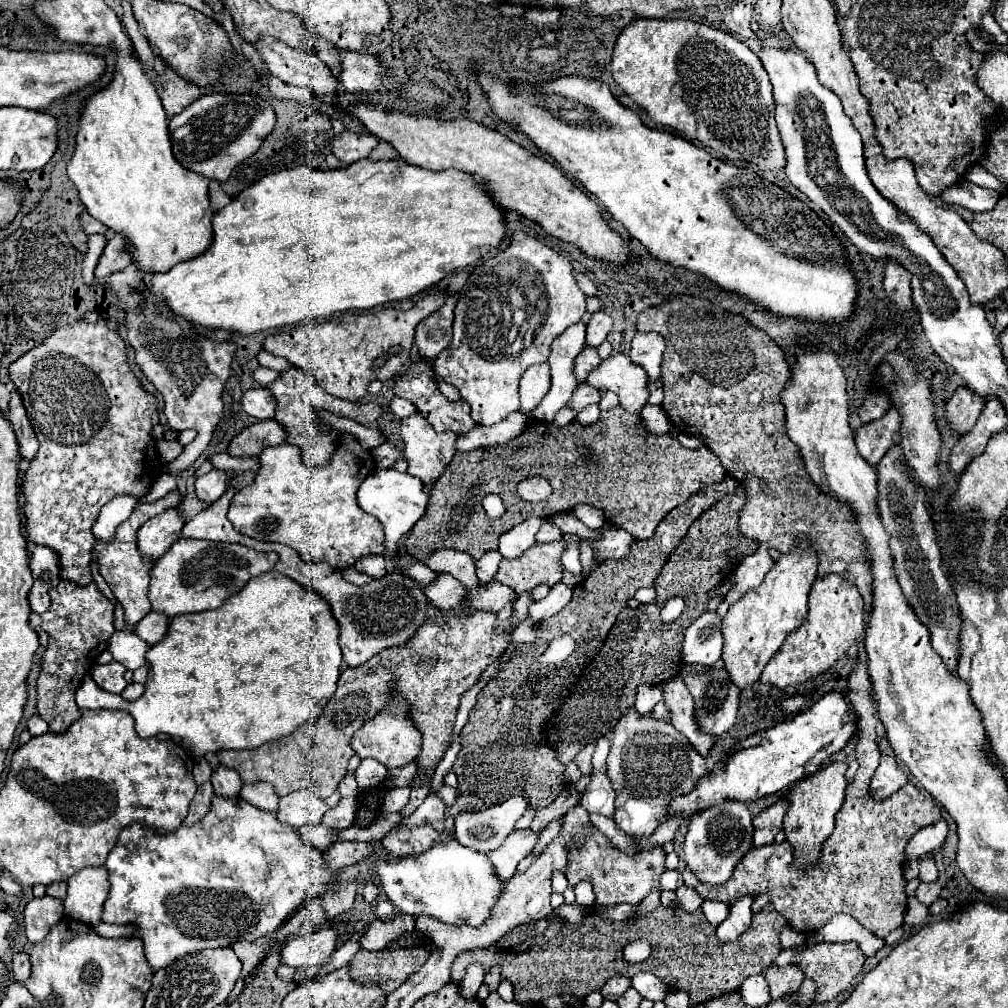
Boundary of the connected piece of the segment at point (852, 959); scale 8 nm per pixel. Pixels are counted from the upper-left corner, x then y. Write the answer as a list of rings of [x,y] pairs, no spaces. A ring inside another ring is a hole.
[[[819,943],[815,947],[805,949],[797,957],[793,957],[793,963],[799,965],[809,979],[813,979],[819,989],[817,989],[817,999],[815,1001],[831,1001],[839,993],[843,993],[851,981],[861,973],[861,967],[865,963],[865,953],[857,943]]]

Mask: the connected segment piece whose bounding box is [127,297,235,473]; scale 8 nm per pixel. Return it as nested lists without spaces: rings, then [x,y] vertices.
[[[147,297],[141,313],[127,313],[127,327],[129,343],[135,349],[135,363],[141,367],[147,379],[163,393],[165,417],[169,425],[175,431],[197,429],[197,437],[184,446],[177,459],[167,463],[169,473],[183,471],[191,467],[208,446],[213,429],[221,417],[221,391],[231,375],[235,345],[219,343],[213,347],[213,343],[207,339],[205,329],[191,323],[179,323],[179,319],[173,317],[167,307],[161,307],[151,297]]]

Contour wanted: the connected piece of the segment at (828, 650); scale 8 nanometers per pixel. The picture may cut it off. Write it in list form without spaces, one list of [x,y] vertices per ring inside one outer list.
[[[839,575],[815,579],[809,593],[809,615],[797,633],[791,633],[781,649],[771,657],[769,665],[761,673],[761,685],[783,691],[787,687],[797,687],[813,681],[821,673],[835,669],[837,661],[847,655],[859,637],[863,637],[863,629],[865,609],[857,587],[851,585],[851,581],[843,581]]]

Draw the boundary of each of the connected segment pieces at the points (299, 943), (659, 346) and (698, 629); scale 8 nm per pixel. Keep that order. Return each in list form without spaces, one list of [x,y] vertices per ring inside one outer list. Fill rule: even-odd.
[[[335,927],[321,929],[307,937],[291,937],[283,945],[283,963],[293,969],[323,967],[337,949]]]
[[[635,333],[630,346],[630,359],[635,365],[641,365],[651,383],[659,379],[661,355],[665,349],[665,341],[659,333]]]
[[[705,611],[687,627],[681,649],[681,657],[685,663],[713,665],[717,659],[721,659],[723,653],[723,633],[719,629],[721,621],[723,619],[717,615],[717,611]]]

